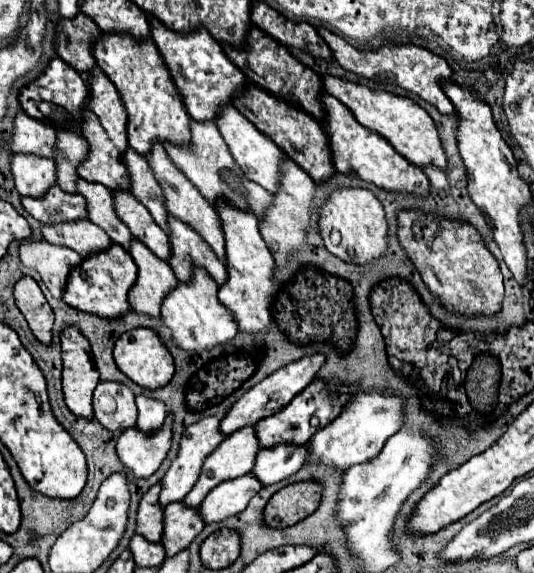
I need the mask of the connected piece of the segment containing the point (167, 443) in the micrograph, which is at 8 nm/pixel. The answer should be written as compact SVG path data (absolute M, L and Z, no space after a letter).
M167 413L165 423L151 433L143 433L137 427L129 427L117 441L117 455L137 479L153 475L171 449L173 437L173 413Z

